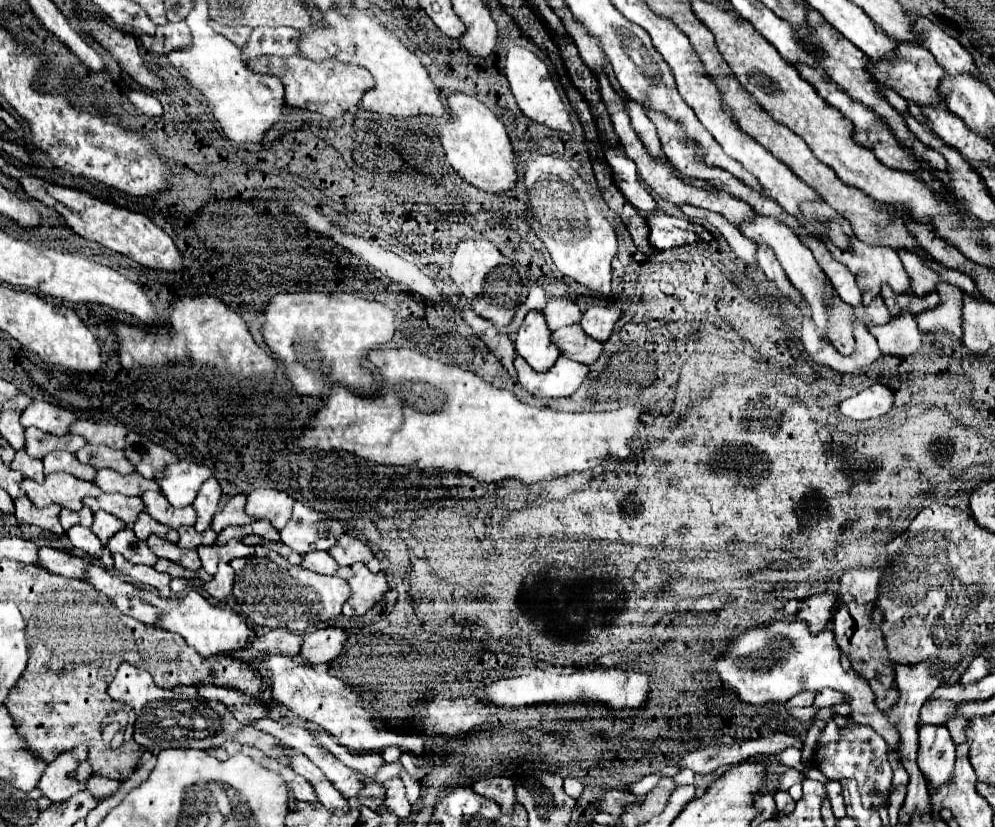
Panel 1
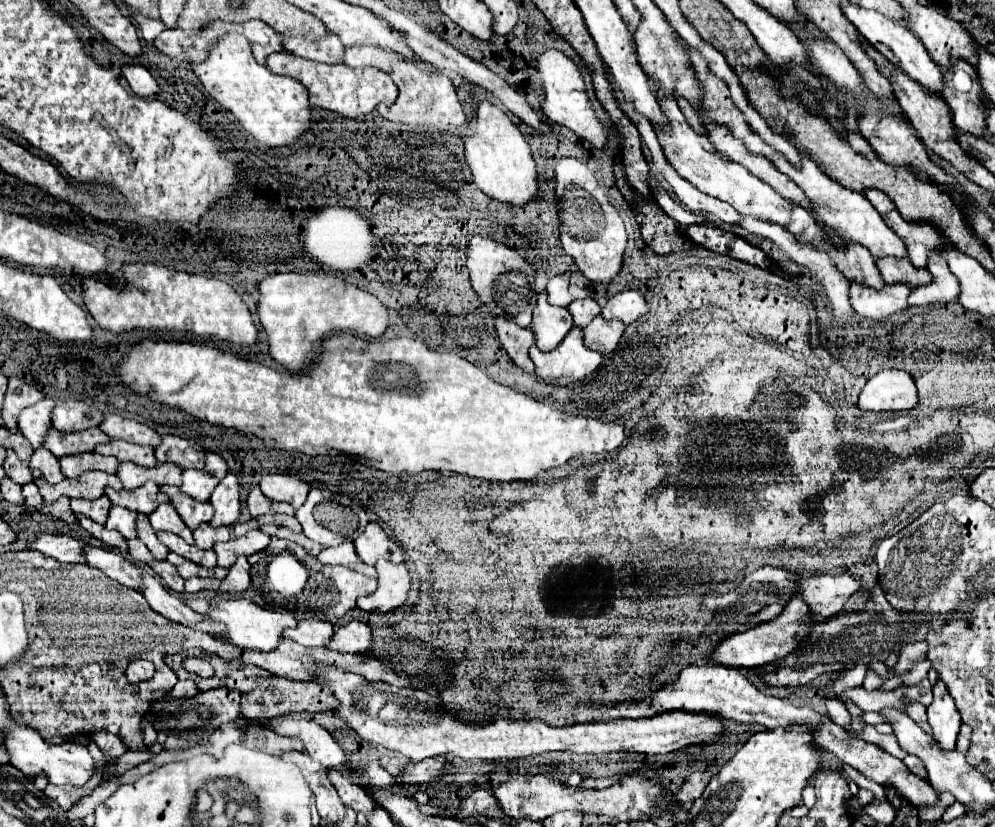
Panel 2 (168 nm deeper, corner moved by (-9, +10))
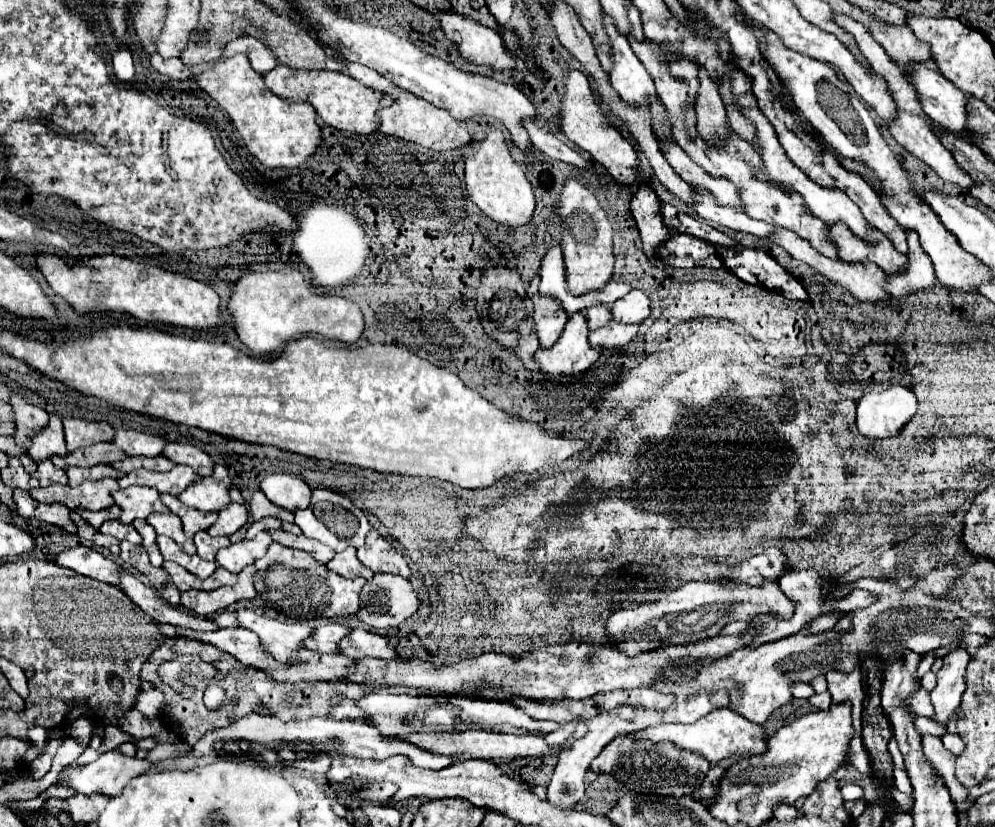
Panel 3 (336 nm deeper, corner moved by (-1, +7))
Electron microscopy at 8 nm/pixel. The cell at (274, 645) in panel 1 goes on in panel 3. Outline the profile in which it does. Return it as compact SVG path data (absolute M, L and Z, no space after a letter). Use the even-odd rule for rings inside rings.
M325 624L313 630L313 634L303 640L303 648L319 652L319 654L335 654L337 652L337 642L349 634L349 626L341 626L341 624Z

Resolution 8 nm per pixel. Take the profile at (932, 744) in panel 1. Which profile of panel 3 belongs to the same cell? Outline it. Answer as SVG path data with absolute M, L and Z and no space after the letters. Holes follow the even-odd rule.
M959 648L949 652L943 658L943 666L937 672L937 686L929 692L935 708L933 722L939 726L947 726L951 716L961 704L961 694L965 692L965 668L969 662L969 654Z

